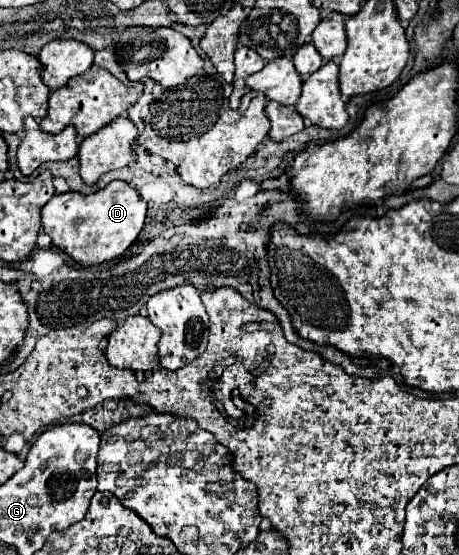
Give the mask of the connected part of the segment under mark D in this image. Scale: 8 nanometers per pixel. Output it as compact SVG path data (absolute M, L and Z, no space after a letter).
M112 181L92 195L80 195L74 191L54 195L42 207L44 233L50 235L58 249L66 251L82 265L98 265L120 257L136 241L144 227L144 217L146 203L140 199L138 191L124 181Z

